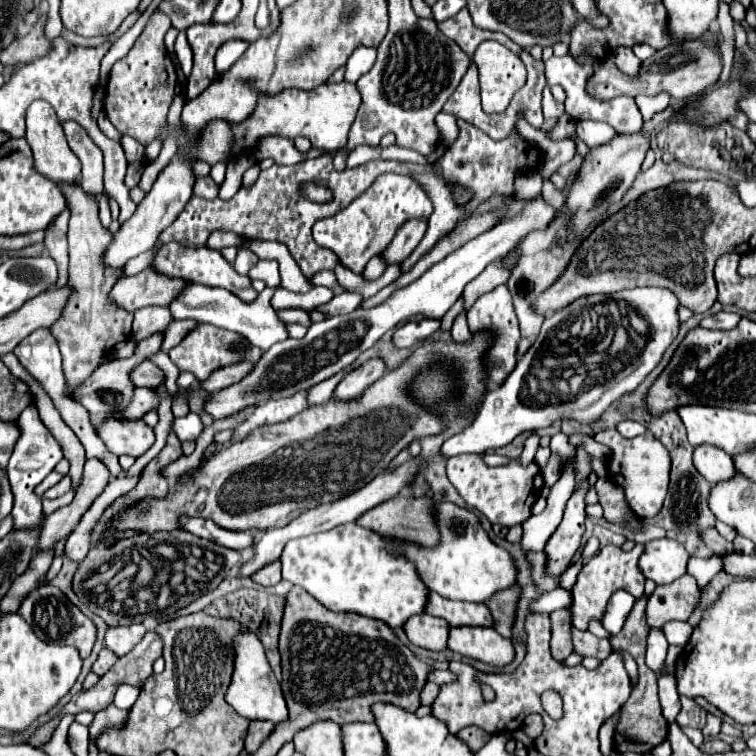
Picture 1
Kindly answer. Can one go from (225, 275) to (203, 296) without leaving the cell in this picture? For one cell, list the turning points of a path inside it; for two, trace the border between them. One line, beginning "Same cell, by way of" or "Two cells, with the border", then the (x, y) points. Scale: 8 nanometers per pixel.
Two cells, with the border (188, 284), (196, 283), (206, 285), (207, 287), (228, 289), (244, 302), (254, 301), (258, 297), (258, 293)

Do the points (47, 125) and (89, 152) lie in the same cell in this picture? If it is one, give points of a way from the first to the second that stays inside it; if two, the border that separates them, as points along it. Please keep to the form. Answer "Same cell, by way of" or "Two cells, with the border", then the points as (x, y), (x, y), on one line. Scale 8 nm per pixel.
Two cells, with the border (62, 124), (67, 143), (71, 151), (77, 155), (78, 160), (81, 162), (82, 171), (80, 177)

